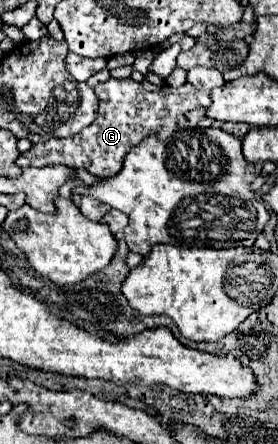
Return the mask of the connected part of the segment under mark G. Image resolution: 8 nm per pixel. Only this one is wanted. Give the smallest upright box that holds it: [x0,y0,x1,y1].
[17,79,211,177]

